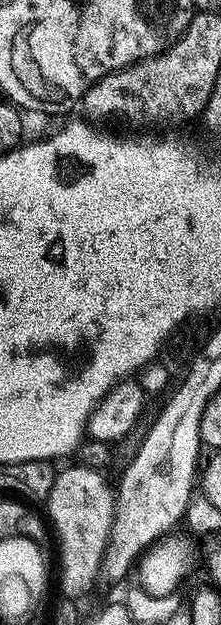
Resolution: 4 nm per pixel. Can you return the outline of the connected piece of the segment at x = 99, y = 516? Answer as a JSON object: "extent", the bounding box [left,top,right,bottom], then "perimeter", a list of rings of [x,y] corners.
{"extent":[45,465,115,601],"perimeter":[[[78,465],[79,467],[67,467],[64,471],[60,470],[56,474],[55,480],[53,481],[53,487],[49,489],[49,497],[45,501],[45,507],[47,507],[47,515],[51,518],[51,523],[55,526],[55,535],[59,538],[59,587],[64,591],[66,598],[71,601],[76,601],[87,590],[90,589],[91,585],[100,576],[101,568],[103,565],[103,554],[107,551],[107,538],[111,535],[111,522],[115,519],[115,495],[107,489],[106,483],[102,477],[98,475],[96,468],[91,465]]]}

